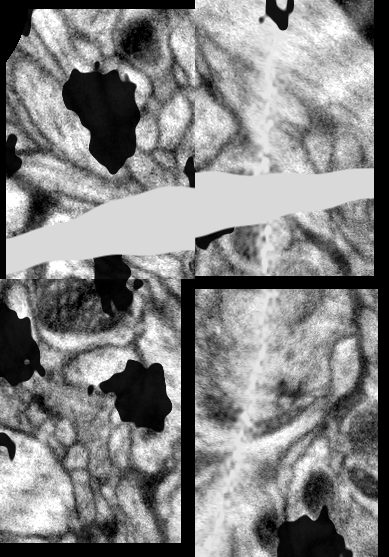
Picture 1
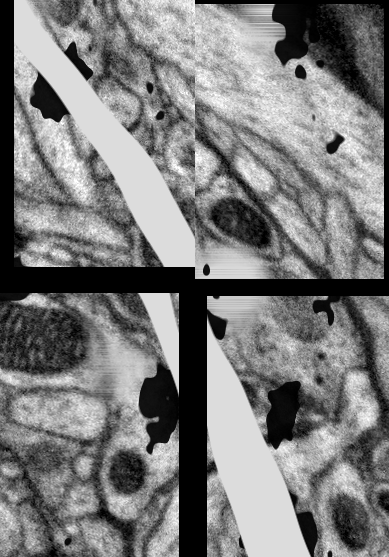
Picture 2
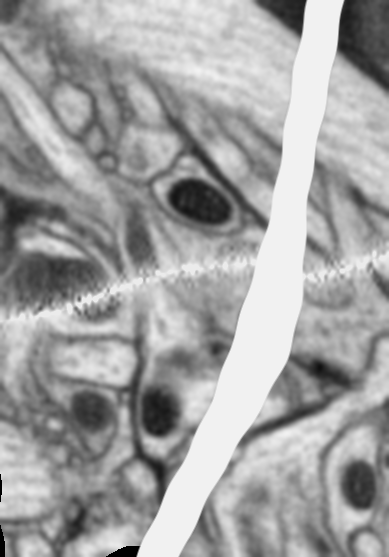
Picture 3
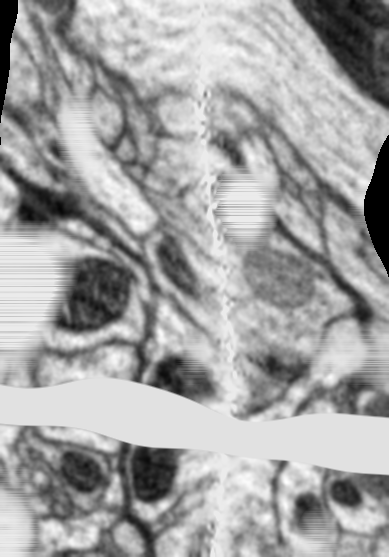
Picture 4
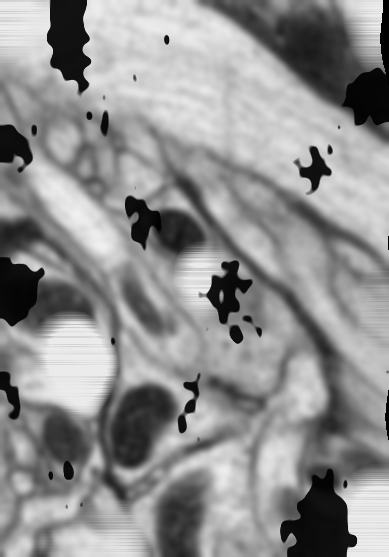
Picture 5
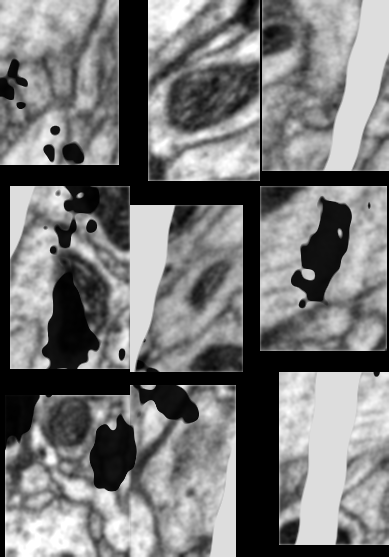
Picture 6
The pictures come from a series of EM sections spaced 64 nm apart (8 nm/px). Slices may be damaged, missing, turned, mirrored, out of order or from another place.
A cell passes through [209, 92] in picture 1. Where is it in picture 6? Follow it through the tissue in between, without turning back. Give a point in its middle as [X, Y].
[364, 500]

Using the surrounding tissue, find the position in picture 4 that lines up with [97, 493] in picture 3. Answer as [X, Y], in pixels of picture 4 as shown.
[82, 550]

